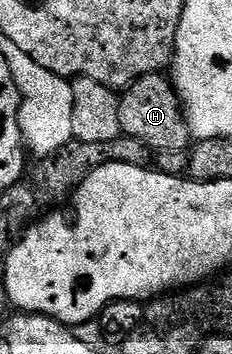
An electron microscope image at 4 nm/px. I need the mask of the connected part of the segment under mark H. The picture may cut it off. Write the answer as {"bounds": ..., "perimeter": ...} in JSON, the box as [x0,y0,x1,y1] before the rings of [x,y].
{"bounds":[119,73,191,151],"perimeter":[[[154,73],[139,77],[132,85],[120,92],[119,107],[122,132],[126,136],[138,139],[157,151],[185,151],[191,147],[189,122],[185,119],[183,100],[177,94],[172,78]]]}

